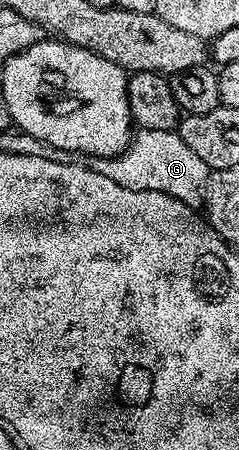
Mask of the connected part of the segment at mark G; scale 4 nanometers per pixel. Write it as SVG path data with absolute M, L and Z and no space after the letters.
M138 129L131 136L126 150L117 157L89 158L88 167L100 175L108 175L112 183L128 187L132 191L160 191L182 201L190 209L198 211L206 200L206 184L212 172L210 166L184 143L177 131L148 131Z

